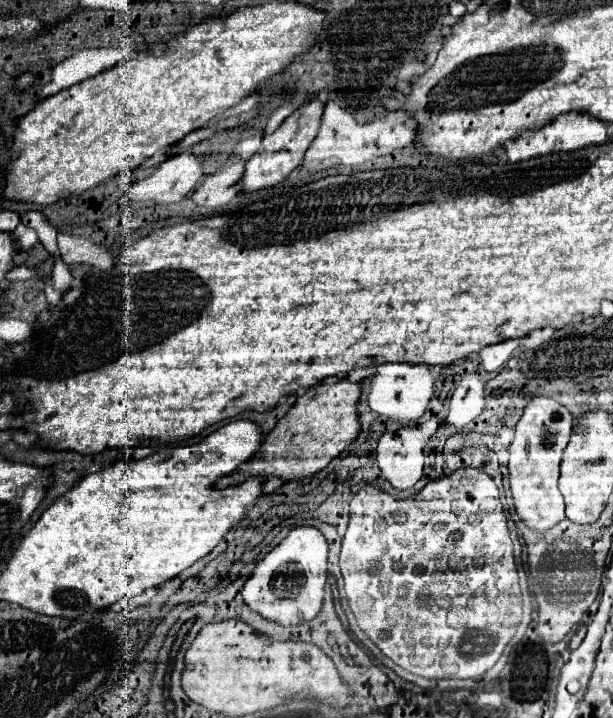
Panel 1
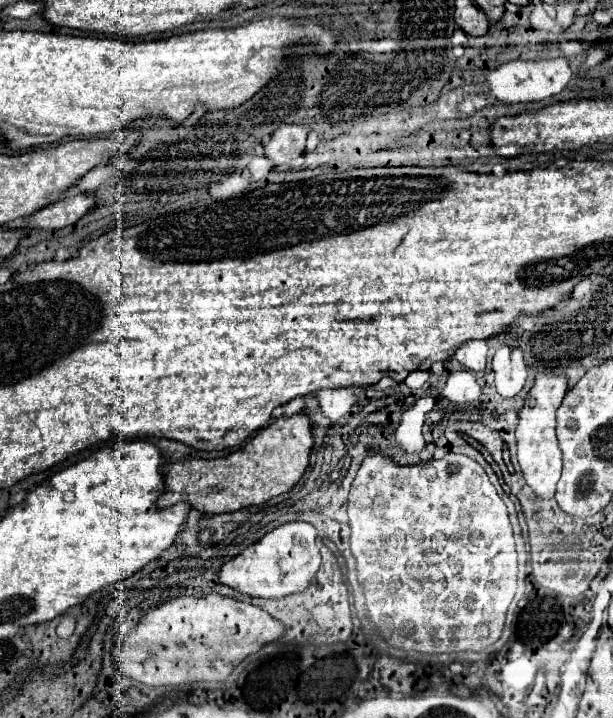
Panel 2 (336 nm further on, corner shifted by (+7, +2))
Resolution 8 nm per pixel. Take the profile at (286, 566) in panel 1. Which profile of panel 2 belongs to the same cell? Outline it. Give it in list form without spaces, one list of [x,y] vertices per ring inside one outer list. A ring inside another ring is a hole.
[[[290,521],[266,533],[260,541],[246,547],[240,555],[226,561],[218,571],[218,579],[224,585],[252,597],[282,599],[286,595],[304,591],[316,575],[318,567],[320,551],[316,543],[316,527],[304,521]]]

